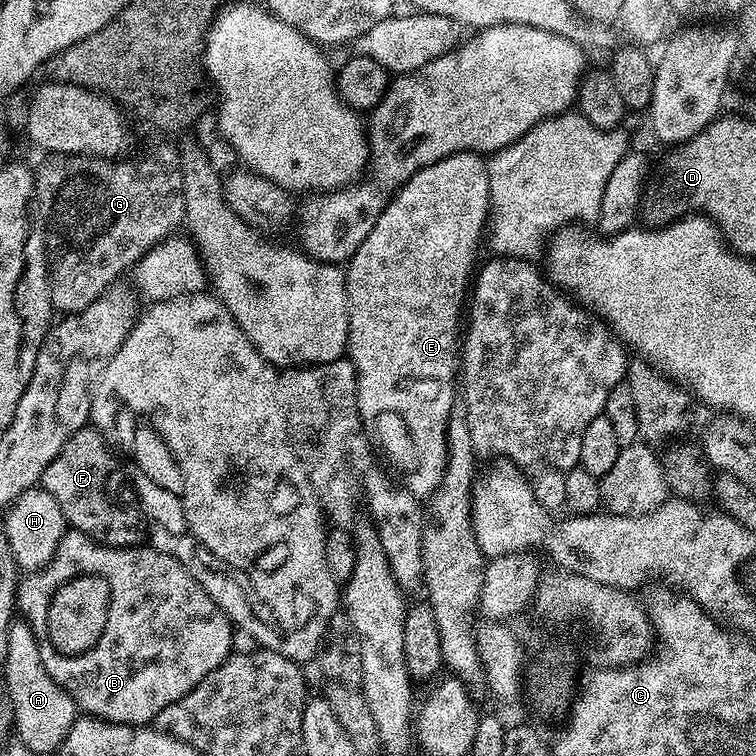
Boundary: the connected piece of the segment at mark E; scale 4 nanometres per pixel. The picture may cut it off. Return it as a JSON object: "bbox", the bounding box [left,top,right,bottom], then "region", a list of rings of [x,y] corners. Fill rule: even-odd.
{"bbox":[344,152,490,498],"region":[[[456,152],[452,156],[442,158],[442,162],[434,162],[434,166],[419,168],[406,183],[396,189],[382,210],[378,222],[374,222],[374,230],[370,230],[366,242],[362,242],[362,246],[358,246],[358,250],[354,250],[354,254],[346,262],[344,285],[348,291],[349,302],[346,356],[352,361],[356,371],[356,401],[360,411],[360,423],[367,439],[374,445],[375,451],[377,453],[380,451],[384,455],[385,462],[389,464],[387,467],[399,477],[403,487],[416,498],[431,497],[432,493],[436,491],[436,487],[440,485],[440,479],[448,461],[448,423],[452,413],[452,404],[458,399],[458,337],[462,332],[460,307],[463,304],[465,307],[466,297],[470,292],[470,281],[473,279],[474,269],[478,264],[476,243],[482,240],[486,232],[486,225],[490,220],[489,198],[488,166],[475,152]]]}

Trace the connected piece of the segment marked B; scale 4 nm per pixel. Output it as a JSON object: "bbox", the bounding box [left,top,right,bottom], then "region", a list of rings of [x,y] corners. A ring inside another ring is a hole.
{"bbox":[15,530,234,725],"region":[[[68,530],[64,533],[52,560],[44,568],[29,571],[19,581],[16,590],[15,607],[20,616],[24,615],[21,616],[23,623],[27,624],[38,642],[46,674],[50,674],[50,678],[54,678],[54,682],[58,682],[58,686],[62,686],[62,690],[70,694],[81,713],[98,720],[109,720],[112,724],[151,725],[158,713],[170,706],[170,702],[178,702],[178,698],[190,694],[190,690],[194,690],[194,686],[198,686],[198,682],[202,682],[206,674],[218,670],[218,666],[222,666],[222,662],[233,655],[234,625],[228,615],[216,605],[210,594],[206,594],[204,587],[189,574],[171,551],[159,552],[156,548],[148,547],[108,548],[91,540],[86,534]],[[90,570],[96,570],[98,578],[106,580],[108,612],[100,626],[100,636],[104,638],[92,654],[68,656],[56,652],[50,642],[48,630],[44,630],[44,624],[40,622],[40,616],[46,614],[46,604],[52,594],[52,588],[60,582],[62,576]]]}

